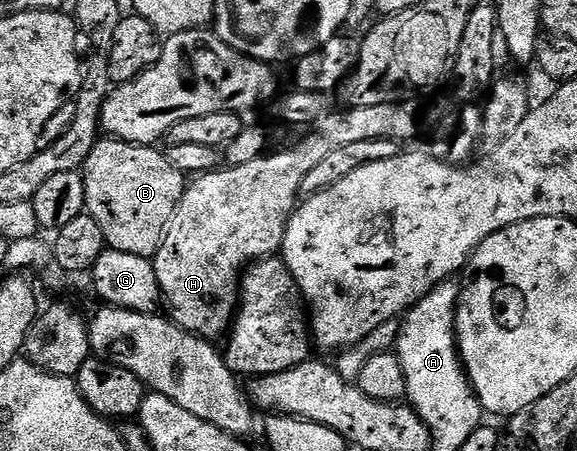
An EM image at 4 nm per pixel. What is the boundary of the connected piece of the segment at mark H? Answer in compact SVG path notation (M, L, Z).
M412 99L409 101L398 101L397 103L381 103L377 107L357 107L356 109L350 107L342 107L343 109L336 108L334 111L328 113L326 117L322 117L316 125L310 126L304 132L307 134L296 145L291 145L288 149L281 150L280 153L271 151L264 156L253 159L253 163L220 167L212 172L196 176L188 184L186 191L183 193L181 203L177 203L177 211L173 211L173 219L167 224L167 231L163 235L161 247L155 252L153 258L155 270L157 271L157 283L163 292L163 301L165 305L171 308L171 313L169 312L170 320L174 321L176 325L180 325L185 331L195 333L197 336L204 337L205 340L212 343L218 342L218 337L220 339L226 338L234 322L237 306L241 301L241 274L246 270L248 265L262 261L265 257L274 257L282 250L283 236L287 230L287 224L289 223L291 214L295 212L297 202L300 200L301 190L305 183L305 175L309 175L310 169L321 159L326 159L333 151L337 151L341 147L349 146L358 141L364 139L389 139L390 141L406 143L406 141L413 140L414 137L421 136L423 128L427 125L427 109L421 102L422 100Z

